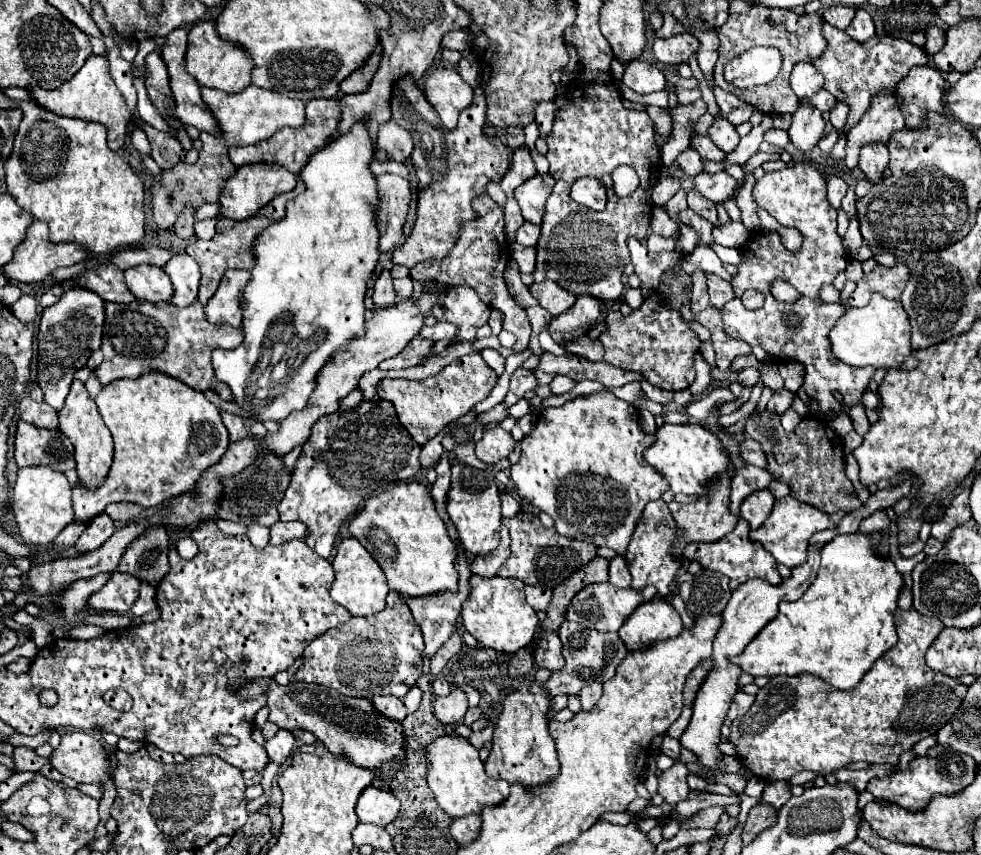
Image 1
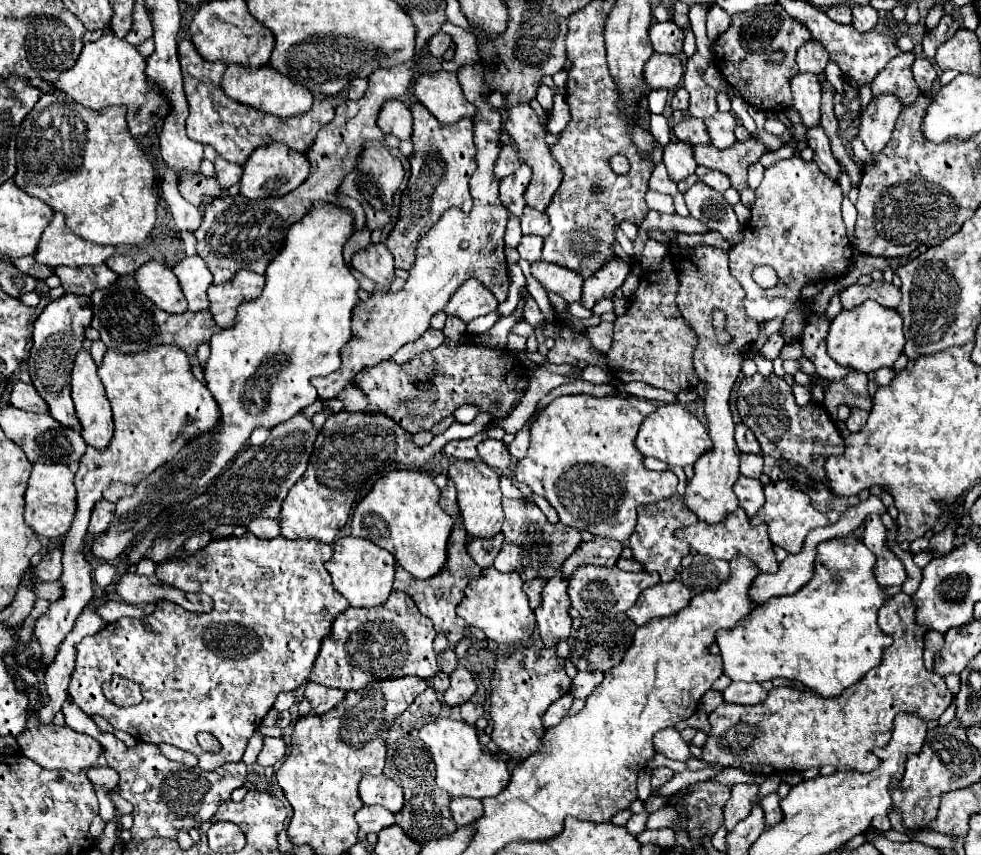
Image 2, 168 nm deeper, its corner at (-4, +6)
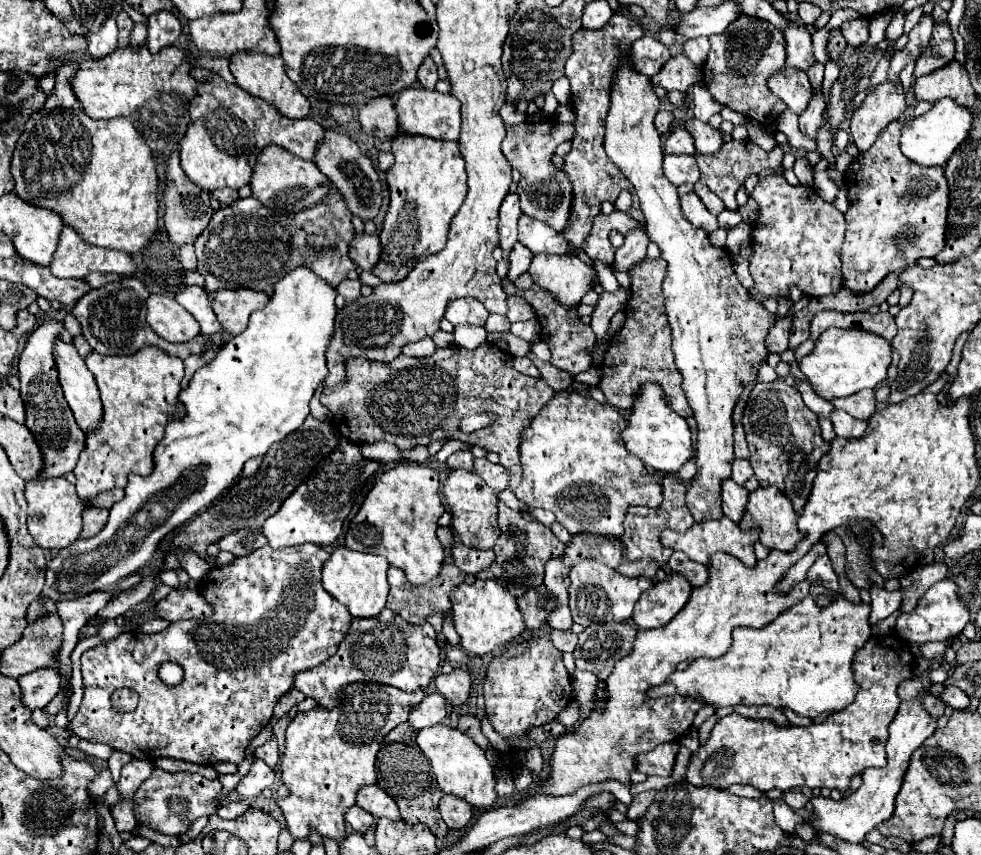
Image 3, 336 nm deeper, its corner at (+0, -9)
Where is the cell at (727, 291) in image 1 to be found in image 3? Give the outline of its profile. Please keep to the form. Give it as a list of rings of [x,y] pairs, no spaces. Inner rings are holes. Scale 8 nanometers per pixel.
[[[630,56],[616,70],[610,100],[604,140],[606,154],[634,186],[644,212],[646,232],[660,246],[666,260],[662,290],[672,326],[672,350],[684,378],[682,388],[698,422],[698,472],[686,492],[686,504],[696,522],[706,522],[722,516],[720,482],[730,478],[730,462],[734,460],[734,406],[746,384],[758,378],[758,368],[768,358],[764,348],[768,330],[790,310],[790,302],[780,298],[776,314],[768,312],[736,278],[734,260],[728,250],[712,246],[708,234],[684,218],[676,186],[662,172],[662,138],[654,128],[660,102],[650,80],[630,66]]]

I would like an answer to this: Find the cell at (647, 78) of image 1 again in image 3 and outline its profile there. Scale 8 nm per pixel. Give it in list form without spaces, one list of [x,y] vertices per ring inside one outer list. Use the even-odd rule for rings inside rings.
[[[676,54],[650,80],[654,86],[684,92],[702,80],[702,68],[696,66],[686,54]]]

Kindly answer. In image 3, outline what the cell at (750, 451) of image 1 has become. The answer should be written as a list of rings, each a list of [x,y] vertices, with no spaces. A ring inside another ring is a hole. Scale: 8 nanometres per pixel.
[[[736,424],[736,432],[734,432],[734,454],[738,458],[748,458],[748,446],[746,446],[746,438],[744,438],[744,428],[742,424]]]

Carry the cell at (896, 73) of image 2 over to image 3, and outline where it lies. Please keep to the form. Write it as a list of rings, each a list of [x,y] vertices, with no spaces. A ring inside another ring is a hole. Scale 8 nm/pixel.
[[[922,14],[920,22],[910,30],[908,34],[908,44],[904,50],[896,52],[892,62],[890,62],[890,72],[888,72],[888,80],[896,82],[900,70],[908,64],[918,60],[918,56],[922,54],[922,50],[926,48],[926,44],[930,42],[932,36],[932,28],[934,28],[934,18],[930,14]]]

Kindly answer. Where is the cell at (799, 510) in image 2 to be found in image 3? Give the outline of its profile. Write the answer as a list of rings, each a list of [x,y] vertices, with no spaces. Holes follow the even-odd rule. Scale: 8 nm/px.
[[[760,486],[758,490],[748,494],[748,508],[744,510],[744,518],[740,520],[740,528],[748,530],[752,526],[760,528],[760,542],[766,548],[778,548],[784,552],[790,552],[796,548],[796,544],[802,540],[802,532],[798,530],[798,514],[792,508],[792,502],[776,488],[776,486]]]

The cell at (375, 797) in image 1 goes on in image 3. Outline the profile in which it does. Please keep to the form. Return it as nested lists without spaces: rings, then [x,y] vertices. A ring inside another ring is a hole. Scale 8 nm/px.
[[[376,784],[360,788],[358,794],[356,794],[356,804],[376,818],[400,820],[400,812],[398,812],[396,802]]]

